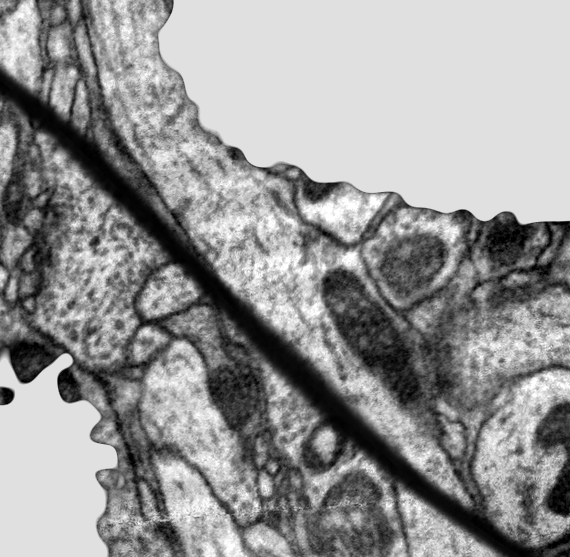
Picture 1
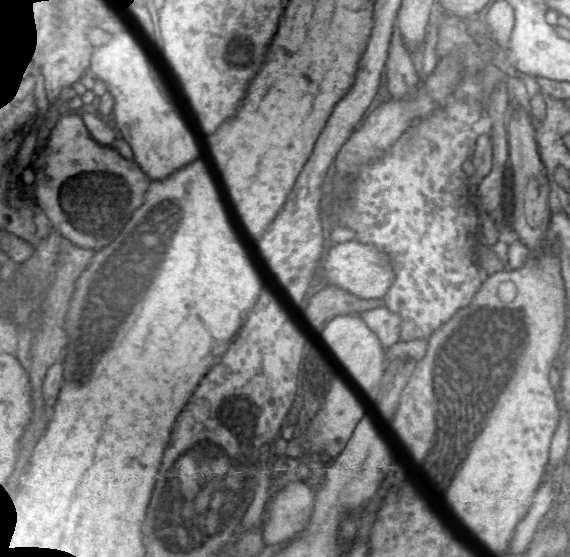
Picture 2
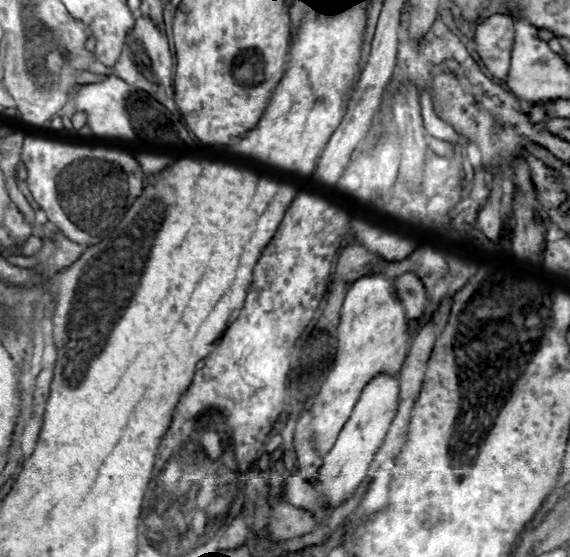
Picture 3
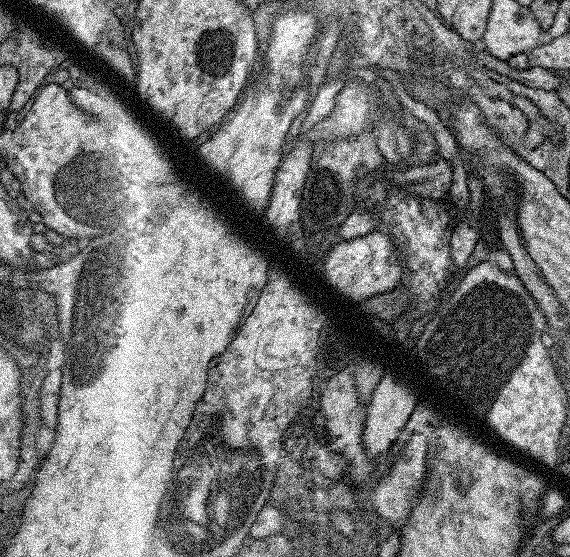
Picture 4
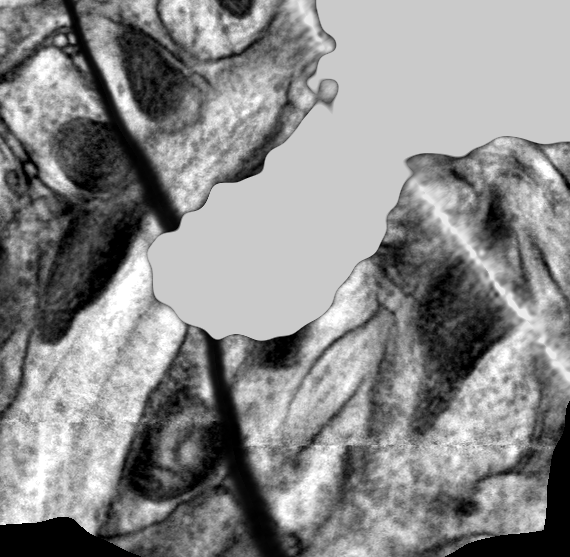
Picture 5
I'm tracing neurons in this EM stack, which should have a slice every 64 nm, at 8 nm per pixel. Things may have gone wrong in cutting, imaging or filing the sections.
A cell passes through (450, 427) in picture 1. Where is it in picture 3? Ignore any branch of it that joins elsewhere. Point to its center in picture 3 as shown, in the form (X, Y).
(42, 387)

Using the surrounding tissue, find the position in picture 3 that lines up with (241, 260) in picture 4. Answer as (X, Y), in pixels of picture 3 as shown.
(223, 278)

